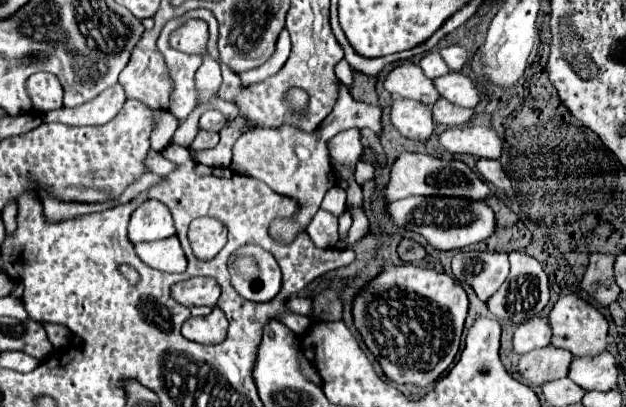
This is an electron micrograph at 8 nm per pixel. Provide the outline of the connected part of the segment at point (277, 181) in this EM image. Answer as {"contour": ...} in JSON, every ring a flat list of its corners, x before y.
{"contour":[[340,87,340,97,338,97,334,111,324,119,324,123,320,123,320,127,316,131,306,133,292,125,256,127,256,129,244,133,234,143,232,163,236,165,238,171,244,171,246,175,250,175,254,179,264,181,272,191,276,191,280,195,288,195,290,199,296,199,300,203,300,211,292,219,278,219,270,225,270,233,276,241,292,243,292,239,296,239,296,235,308,227,306,233,312,237,316,247,324,249,324,247,336,245,336,241,338,241,338,219,336,217,339,217,346,207,346,192,336,185,336,179,334,179,334,173,332,173,330,161,328,161,326,143,336,133,340,133,344,129,352,129,352,127,368,127,376,135,380,135,381,117,382,111,379,106,356,103,350,97,350,93,346,91,346,87]]}

